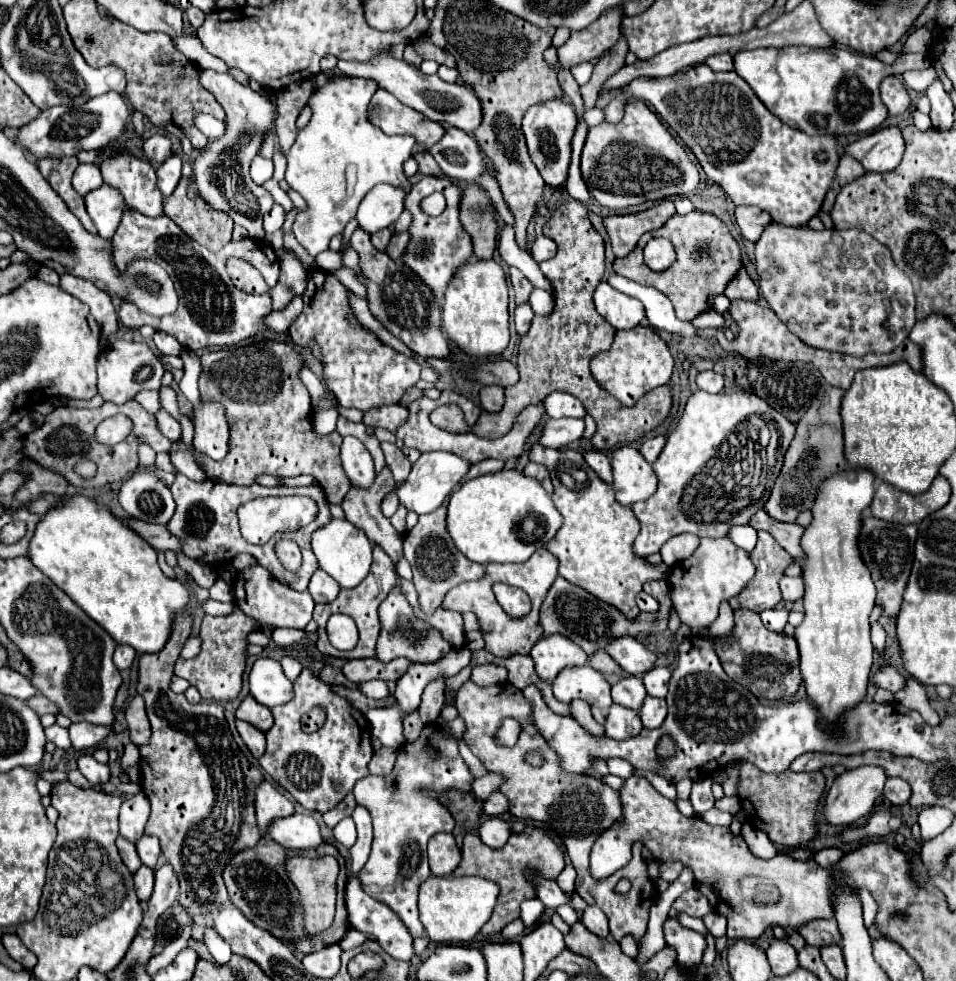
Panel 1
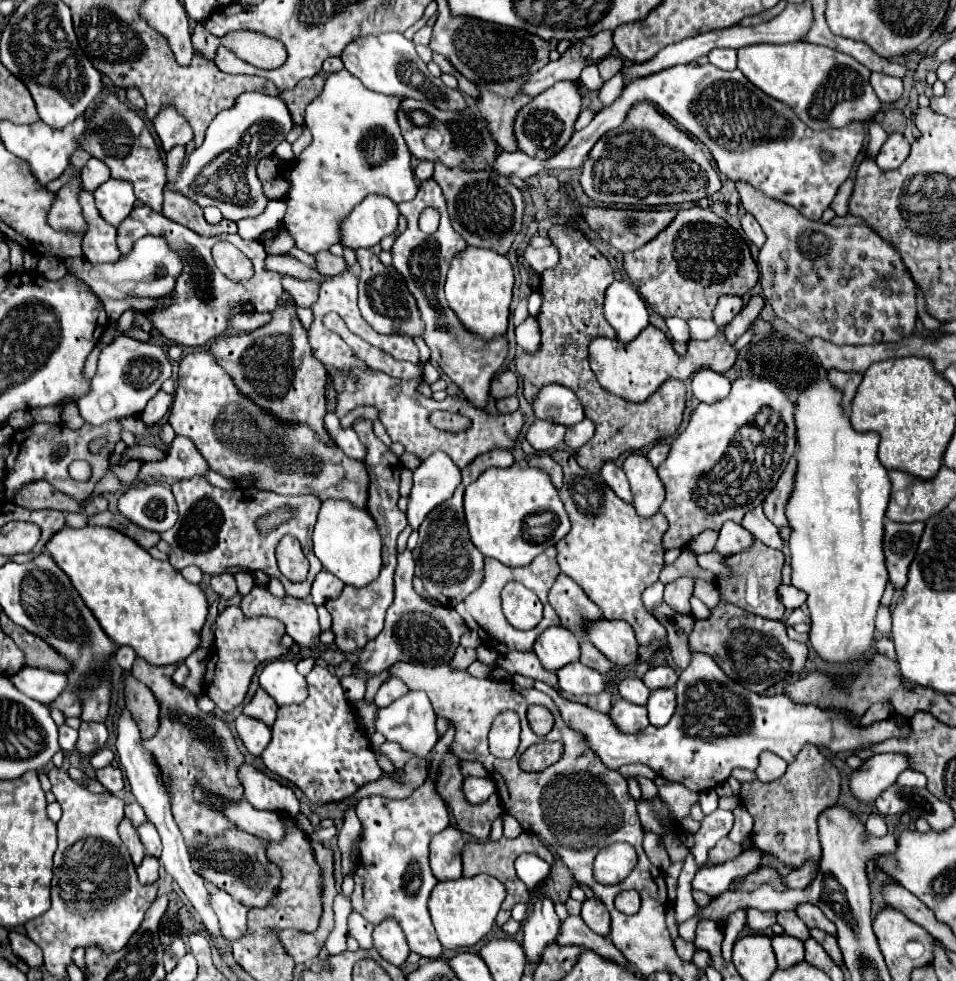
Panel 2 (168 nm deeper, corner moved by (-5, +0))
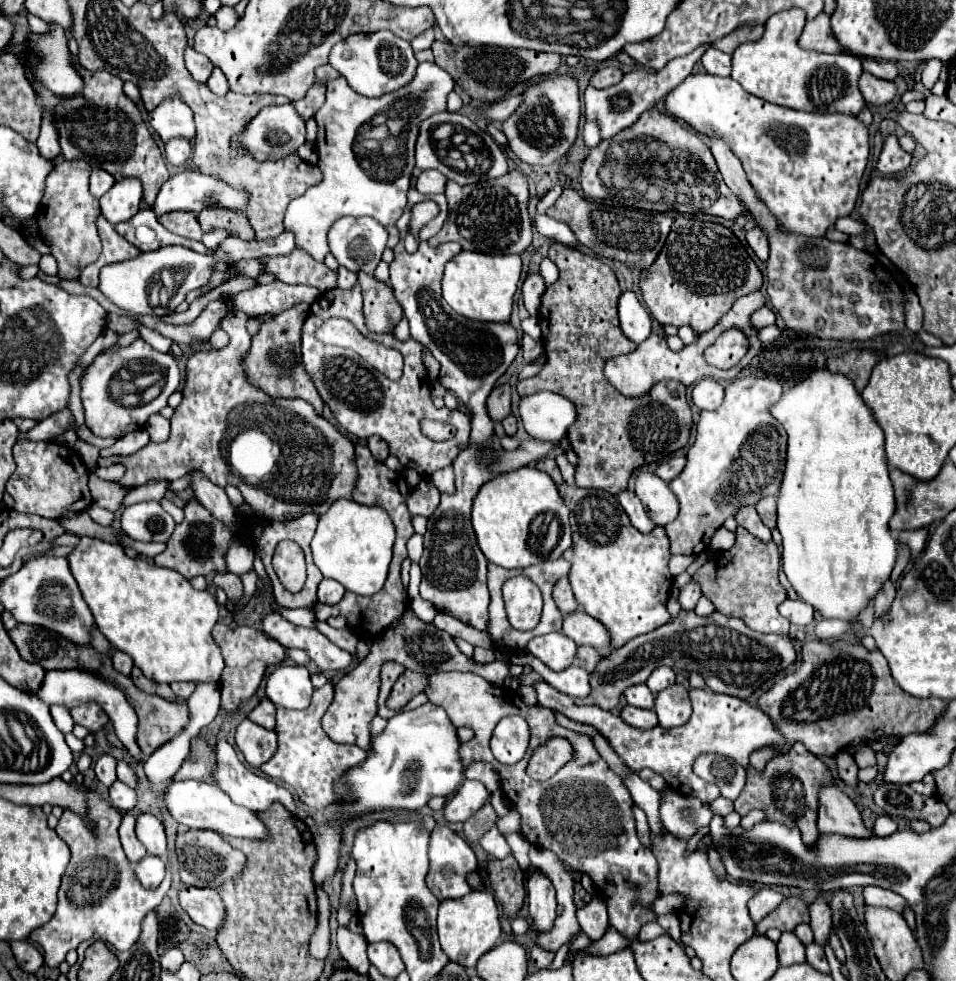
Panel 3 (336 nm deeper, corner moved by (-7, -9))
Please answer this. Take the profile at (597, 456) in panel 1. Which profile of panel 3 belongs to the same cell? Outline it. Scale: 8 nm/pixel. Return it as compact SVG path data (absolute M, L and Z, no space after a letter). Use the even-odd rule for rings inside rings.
M626 489L622 495L618 495L618 503L620 503L622 509L628 513L632 525L634 525L638 531L650 533L650 531L654 529L654 523L648 519L648 515L646 515L640 499L636 497L636 493L632 493L632 491Z

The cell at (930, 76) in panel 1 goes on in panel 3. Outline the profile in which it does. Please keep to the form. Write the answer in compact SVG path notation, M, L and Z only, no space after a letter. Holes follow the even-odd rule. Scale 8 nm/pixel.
M862 57L862 65L864 65L864 71L878 77L878 79L886 79L886 81L894 81L896 75L898 75L898 69L894 63L890 61L880 61L880 59L866 59Z

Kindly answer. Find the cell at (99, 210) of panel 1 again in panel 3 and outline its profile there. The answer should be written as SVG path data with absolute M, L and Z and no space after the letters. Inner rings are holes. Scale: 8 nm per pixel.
M134 177L116 181L114 187L100 197L100 211L112 223L122 223L140 211L142 185Z

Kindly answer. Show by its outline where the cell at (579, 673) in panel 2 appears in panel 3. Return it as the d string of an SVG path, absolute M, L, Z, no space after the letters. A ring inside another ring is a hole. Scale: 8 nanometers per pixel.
M522 651L522 653L516 653L512 655L510 659L512 663L518 663L518 665L530 665L534 671L538 671L546 683L550 683L554 689L570 695L570 697L588 697L590 695L590 675L578 667L578 665L570 665L568 669L556 673L552 671L550 667L546 667L542 661L538 661L534 655Z

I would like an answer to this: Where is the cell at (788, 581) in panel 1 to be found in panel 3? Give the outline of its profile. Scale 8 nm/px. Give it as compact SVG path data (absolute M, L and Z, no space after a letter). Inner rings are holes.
M786 599L786 601L780 603L778 609L780 609L780 615L790 619L798 627L806 627L814 617L814 607L804 603L804 601L800 601L800 599L796 599L796 601Z

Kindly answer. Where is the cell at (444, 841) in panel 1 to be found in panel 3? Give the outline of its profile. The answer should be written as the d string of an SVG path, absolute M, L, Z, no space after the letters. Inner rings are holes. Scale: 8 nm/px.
M436 825L432 831L432 839L430 839L430 871L426 877L426 885L430 887L430 891L440 901L464 897L466 893L472 891L470 885L466 883L466 875L476 869L478 869L478 859L476 859L472 847L452 829L448 829L444 825Z

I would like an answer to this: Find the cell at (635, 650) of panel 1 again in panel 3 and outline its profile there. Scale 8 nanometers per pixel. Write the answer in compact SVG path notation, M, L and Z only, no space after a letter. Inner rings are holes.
M572 613L564 617L564 635L568 635L576 645L590 645L598 649L602 657L610 655L614 647L610 645L610 633L606 633L604 625L590 617L588 613Z

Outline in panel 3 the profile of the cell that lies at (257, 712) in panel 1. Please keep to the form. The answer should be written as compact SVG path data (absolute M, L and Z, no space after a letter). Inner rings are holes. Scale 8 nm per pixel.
M262 699L258 703L258 707L250 711L248 719L254 721L256 725L266 727L266 729L274 729L274 723L276 723L276 707L268 699Z

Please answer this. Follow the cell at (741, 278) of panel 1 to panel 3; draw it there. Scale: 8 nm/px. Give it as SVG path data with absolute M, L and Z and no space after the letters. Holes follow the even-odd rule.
M764 307L764 309L756 309L754 313L752 313L752 325L754 325L754 329L762 329L762 327L768 327L768 325L774 325L774 313L768 309L768 307Z

